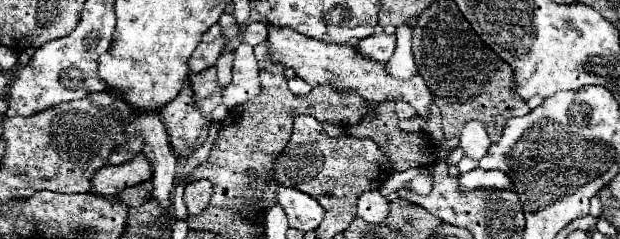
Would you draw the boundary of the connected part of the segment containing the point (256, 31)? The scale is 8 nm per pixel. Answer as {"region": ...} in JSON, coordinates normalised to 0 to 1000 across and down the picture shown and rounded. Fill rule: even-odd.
{"region":[[[406,92],[394,117],[390,176],[403,184],[403,192],[416,192],[419,176],[429,167],[429,142],[432,142],[432,109],[426,92]]]}

